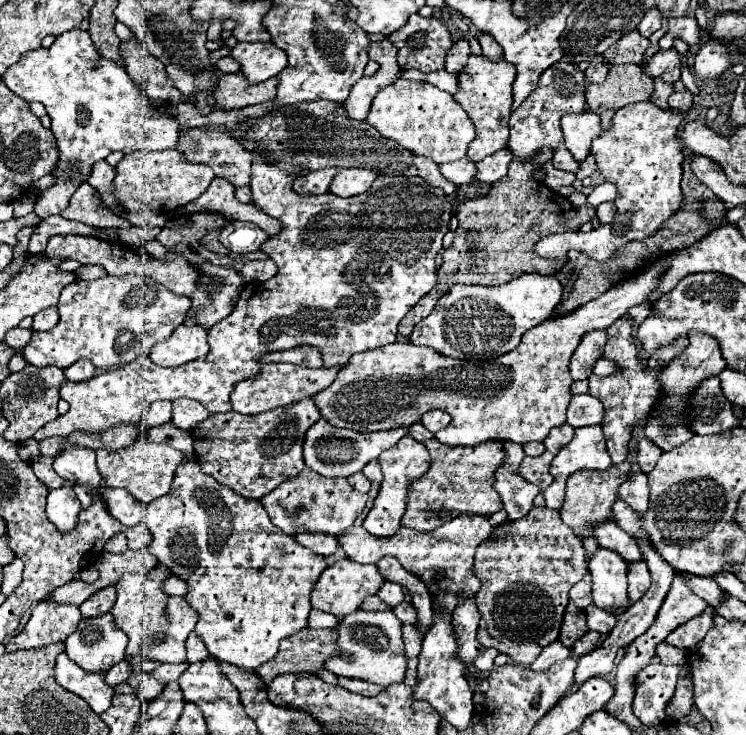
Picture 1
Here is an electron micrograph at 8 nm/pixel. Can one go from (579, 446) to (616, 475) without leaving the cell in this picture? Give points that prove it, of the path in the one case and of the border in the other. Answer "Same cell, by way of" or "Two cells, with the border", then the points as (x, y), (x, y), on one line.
Two cells, with the border (559, 510), (562, 508), (565, 499), (565, 490), (568, 477), (570, 477), (572, 473), (584, 469), (609, 469), (610, 465), (613, 464)

